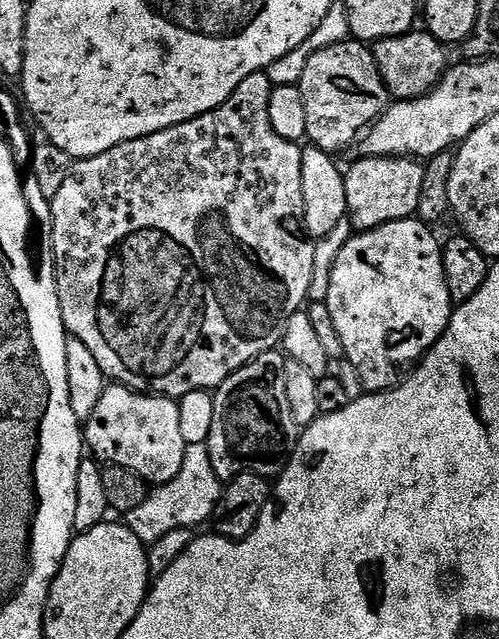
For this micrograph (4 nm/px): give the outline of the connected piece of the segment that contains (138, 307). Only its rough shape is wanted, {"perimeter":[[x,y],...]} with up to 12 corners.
{"perimeter":[[268,73],[74,161],[63,324],[174,400],[306,305]]}

